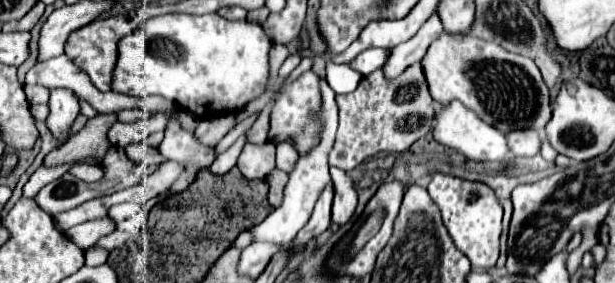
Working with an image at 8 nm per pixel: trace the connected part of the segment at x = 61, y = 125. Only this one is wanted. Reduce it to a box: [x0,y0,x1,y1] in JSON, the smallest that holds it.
[47,88,81,142]

